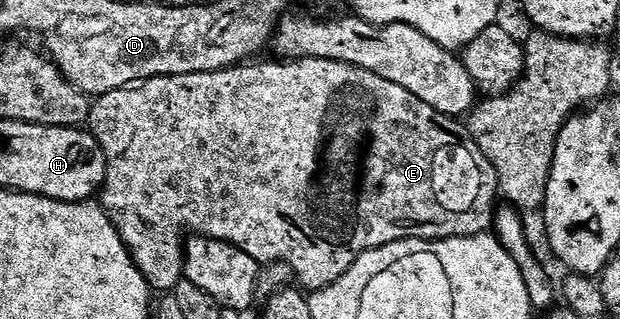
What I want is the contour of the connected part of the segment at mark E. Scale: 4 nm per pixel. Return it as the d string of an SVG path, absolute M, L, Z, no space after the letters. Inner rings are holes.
M297 58L295 60L271 60L272 62L264 62L261 66L252 66L253 64L237 64L228 67L227 70L215 70L214 72L198 72L197 74L175 74L174 76L162 76L161 78L148 78L139 84L131 86L123 86L120 90L115 90L109 94L101 94L91 103L86 123L87 129L96 137L96 142L102 148L104 153L104 184L98 191L99 209L104 211L104 215L108 217L108 225L112 226L118 232L118 236L122 240L122 244L128 250L129 257L132 258L132 265L135 273L143 278L145 287L156 290L175 291L176 285L182 280L184 272L184 259L186 257L185 249L182 247L182 238L180 242L180 230L189 230L187 233L192 236L202 238L213 238L219 242L230 244L234 248L238 248L242 252L246 252L246 256L250 256L255 262L261 264L271 264L274 262L285 262L290 267L294 275L295 281L299 283L305 291L315 292L317 290L325 290L330 284L334 284L341 278L345 272L352 267L353 262L360 257L361 254L368 250L377 250L386 244L394 244L401 242L407 238L427 238L429 240L439 240L442 238L465 238L466 236L474 236L491 231L494 226L494 215L498 209L498 191L500 181L496 179L496 169L490 164L490 160L486 160L486 156L476 148L476 141L467 129L457 119L448 117L447 114L438 112L434 108L430 108L430 104L422 104L422 100L418 100L418 96L414 96L414 92L406 92L406 88L401 88L399 84L390 84L390 80L382 80L382 76L374 76L374 72L366 72L366 68L358 68L354 64L346 64L338 60L318 60L317 58Z

